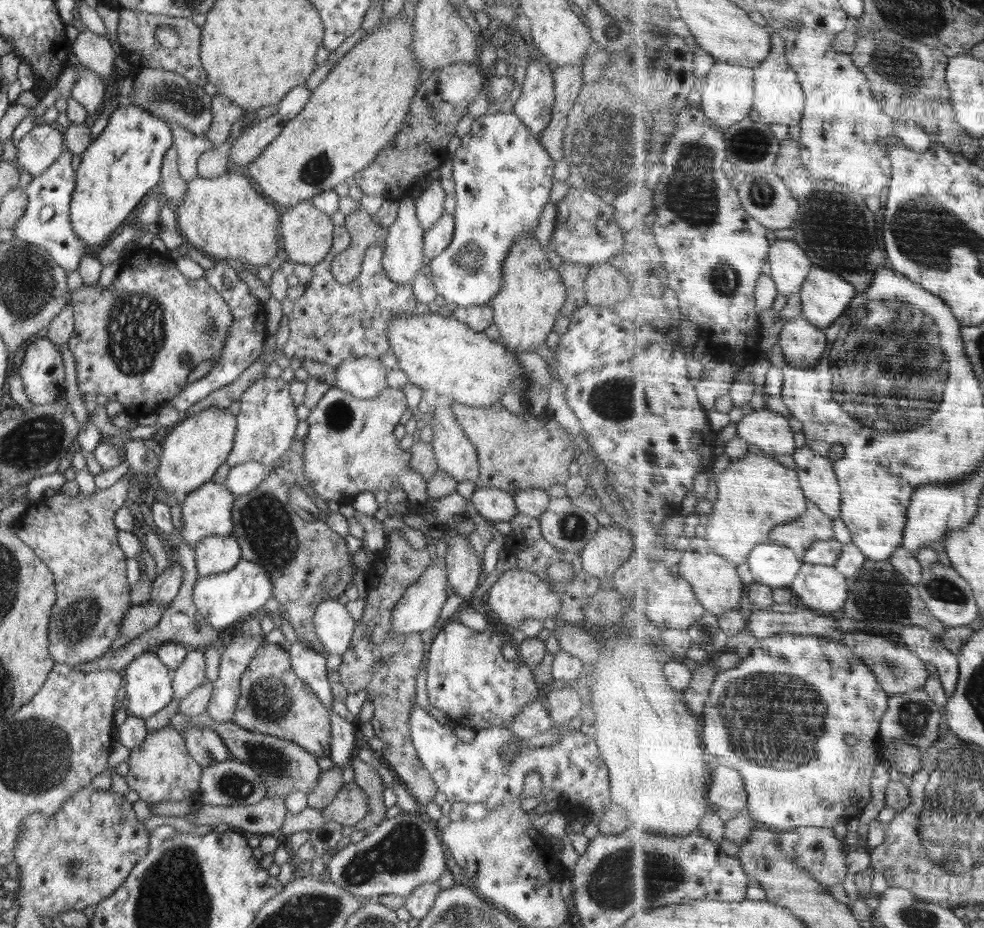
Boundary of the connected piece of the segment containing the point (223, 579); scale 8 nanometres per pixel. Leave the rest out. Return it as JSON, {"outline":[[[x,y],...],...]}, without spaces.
{"outline":[[[241,559],[232,570],[218,575],[198,577],[193,588],[193,601],[205,621],[219,631],[232,628],[238,621],[257,616],[266,600],[273,596],[273,584],[264,568]]]}

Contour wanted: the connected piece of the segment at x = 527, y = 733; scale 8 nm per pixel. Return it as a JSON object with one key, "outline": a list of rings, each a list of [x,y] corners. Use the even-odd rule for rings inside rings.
{"outline":[[[538,698],[520,710],[506,730],[510,730],[510,735],[515,735],[518,739],[526,740],[546,732],[554,724]]]}

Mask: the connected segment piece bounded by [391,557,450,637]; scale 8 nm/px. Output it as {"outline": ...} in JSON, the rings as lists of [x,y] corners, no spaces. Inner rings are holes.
{"outline":[[[436,557],[436,560],[432,560],[432,564],[428,564],[428,570],[404,591],[402,598],[396,603],[391,620],[393,631],[403,637],[430,630],[440,619],[440,610],[449,595],[449,586],[445,560]]]}

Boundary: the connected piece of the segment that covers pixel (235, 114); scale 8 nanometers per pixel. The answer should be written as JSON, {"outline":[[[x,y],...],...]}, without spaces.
{"outline":[[[218,93],[211,97],[211,125],[205,132],[211,147],[222,144],[229,137],[232,124],[243,116],[244,109],[234,104],[226,95]]]}

